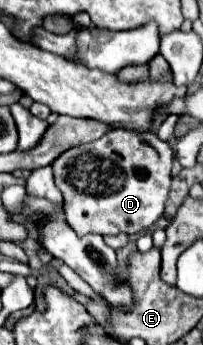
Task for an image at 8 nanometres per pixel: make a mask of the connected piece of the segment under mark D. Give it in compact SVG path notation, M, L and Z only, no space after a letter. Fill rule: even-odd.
M114 129L114 131L108 131L104 137L88 143L88 145L80 145L80 147L72 147L68 149L66 153L62 153L62 157L58 157L58 161L52 163L54 167L54 175L56 175L56 185L62 189L62 195L66 199L66 219L68 223L72 225L72 229L78 233L78 235L86 235L86 233L100 233L100 235L116 235L116 233L140 233L140 231L146 231L162 213L164 213L164 203L166 203L166 197L168 197L168 191L170 191L170 181L172 181L172 161L174 161L174 151L172 147L158 139L156 133L148 131L148 133L132 133L132 131L124 131L124 129Z

